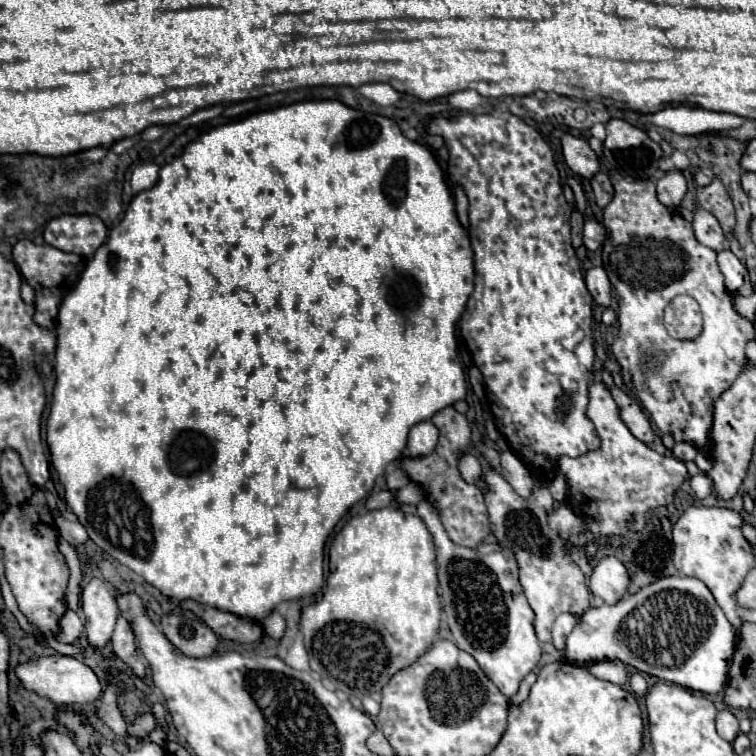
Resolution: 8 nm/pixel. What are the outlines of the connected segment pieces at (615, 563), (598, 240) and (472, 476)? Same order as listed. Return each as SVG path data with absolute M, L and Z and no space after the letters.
M604 556L592 570L588 588L594 596L600 596L606 604L618 602L630 584L630 576L624 564L614 556Z
M588 220L586 224L584 224L584 246L588 248L588 250L598 250L600 246L602 246L602 242L604 242L604 226L600 224L600 222L596 222L596 220Z
M464 454L458 460L458 470L460 476L468 482L468 484L476 484L482 478L482 468L480 468L480 460L474 454Z

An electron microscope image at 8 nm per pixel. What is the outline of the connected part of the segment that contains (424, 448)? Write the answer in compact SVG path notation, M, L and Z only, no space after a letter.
M428 420L416 424L416 428L410 430L408 434L408 444L404 450L404 458L422 458L434 452L438 444L438 428Z

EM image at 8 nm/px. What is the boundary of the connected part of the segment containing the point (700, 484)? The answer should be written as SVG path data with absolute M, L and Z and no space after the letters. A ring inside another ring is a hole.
M696 474L696 476L690 476L690 486L694 490L694 494L704 500L710 492L712 492L712 480L708 474Z

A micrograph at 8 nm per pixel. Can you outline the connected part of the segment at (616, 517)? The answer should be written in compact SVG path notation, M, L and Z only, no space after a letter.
M594 380L588 392L586 416L594 424L594 430L600 438L600 448L578 458L560 456L556 464L566 476L568 500L572 504L582 504L581 512L593 536L627 537L644 528L652 516L652 510L672 504L676 490L688 478L688 470L684 462L672 456L662 456L632 436L602 380Z

